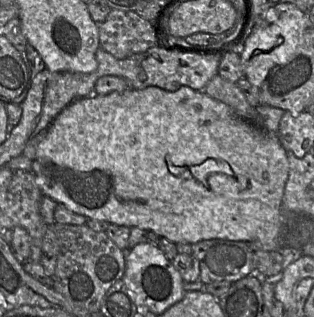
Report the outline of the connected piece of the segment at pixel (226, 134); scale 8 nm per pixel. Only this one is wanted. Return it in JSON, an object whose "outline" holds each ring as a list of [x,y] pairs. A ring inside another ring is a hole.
{"outline":[[[154,86],[144,89],[131,88],[124,92],[93,94],[76,99],[65,107],[48,127],[33,159],[32,172],[43,195],[56,201],[58,205],[64,205],[70,211],[89,219],[152,231],[174,244],[194,244],[204,240],[222,239],[243,242],[264,251],[279,253],[284,246],[283,196],[289,175],[289,164],[286,150],[278,136],[238,117],[230,107],[211,98],[204,91],[187,86],[175,91],[166,91]]]}

